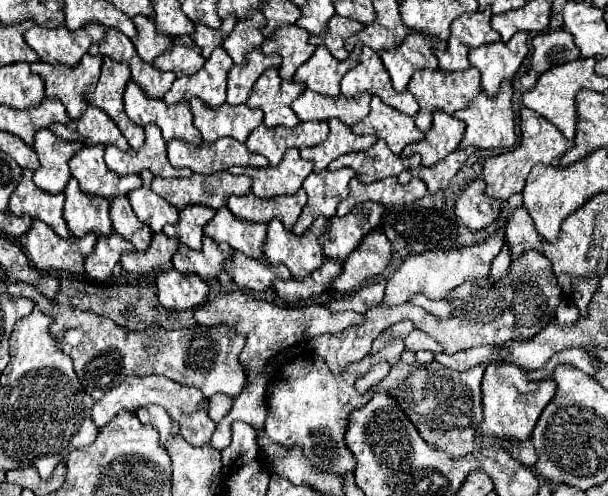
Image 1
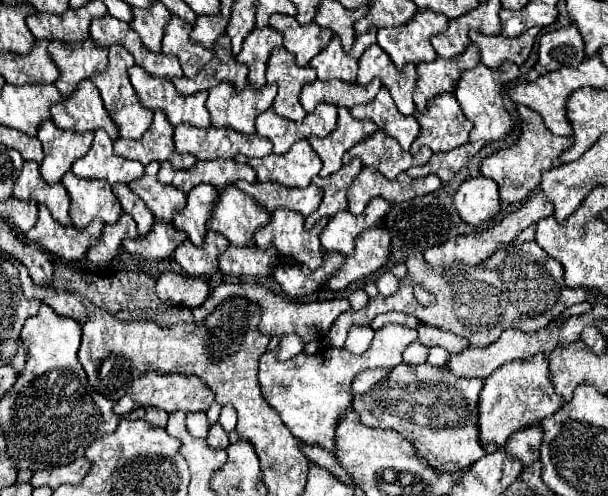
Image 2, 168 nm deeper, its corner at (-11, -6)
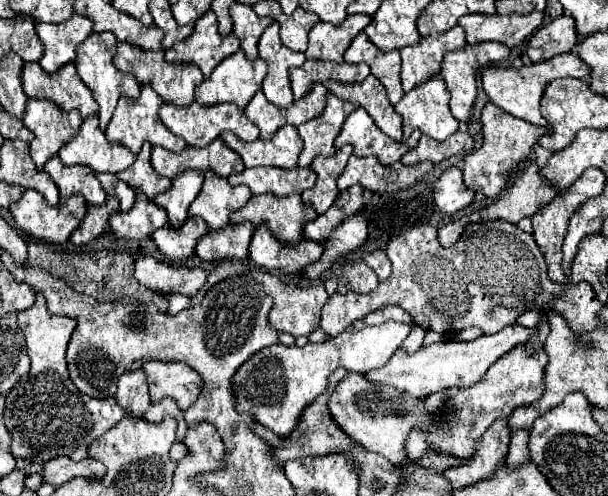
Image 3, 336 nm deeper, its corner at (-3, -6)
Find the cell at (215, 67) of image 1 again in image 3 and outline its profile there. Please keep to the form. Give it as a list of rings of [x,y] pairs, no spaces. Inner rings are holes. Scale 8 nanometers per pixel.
[[[207,11],[195,21],[191,37],[177,41],[171,49],[165,51],[165,59],[173,63],[199,65],[203,75],[209,77],[211,71],[237,49],[239,49],[239,39],[233,33],[221,37],[215,13]]]

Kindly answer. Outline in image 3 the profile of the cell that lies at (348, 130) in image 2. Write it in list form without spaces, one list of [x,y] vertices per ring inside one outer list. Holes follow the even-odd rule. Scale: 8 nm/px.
[[[329,91],[327,93],[327,105],[325,105],[323,113],[297,127],[297,131],[303,139],[303,151],[299,153],[297,165],[307,167],[307,165],[311,165],[311,161],[317,155],[331,157],[335,153],[333,141],[339,135],[339,129],[347,117],[347,113],[351,113],[353,109],[357,109],[355,103],[343,101]]]

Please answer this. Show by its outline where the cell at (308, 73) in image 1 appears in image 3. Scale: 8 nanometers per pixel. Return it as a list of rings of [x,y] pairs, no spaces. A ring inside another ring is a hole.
[[[349,15],[343,25],[327,25],[319,21],[309,33],[309,47],[305,51],[307,59],[325,59],[325,61],[343,61],[345,49],[361,33],[373,17],[367,15]]]

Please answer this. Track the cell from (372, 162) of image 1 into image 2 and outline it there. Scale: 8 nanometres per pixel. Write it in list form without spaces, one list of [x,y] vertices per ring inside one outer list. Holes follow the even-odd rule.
[[[377,131],[367,141],[349,149],[343,155],[343,163],[351,163],[351,159],[359,157],[365,167],[373,167],[379,173],[385,173],[387,179],[395,179],[409,167],[425,165],[432,155],[427,146],[422,147],[417,155],[409,155],[399,147],[397,141],[391,141],[391,137],[387,137],[383,131]]]

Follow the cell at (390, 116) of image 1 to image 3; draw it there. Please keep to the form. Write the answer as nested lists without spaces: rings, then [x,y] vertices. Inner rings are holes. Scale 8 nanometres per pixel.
[[[369,75],[361,83],[341,83],[341,81],[325,81],[325,87],[339,95],[345,101],[353,101],[355,105],[361,105],[367,109],[367,113],[373,117],[375,125],[395,141],[401,141],[401,117],[395,113],[393,105],[387,99],[387,91],[375,79]]]

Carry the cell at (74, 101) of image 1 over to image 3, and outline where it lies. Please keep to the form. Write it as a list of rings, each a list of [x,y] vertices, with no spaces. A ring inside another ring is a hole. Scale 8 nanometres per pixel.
[[[73,13],[69,21],[59,25],[35,21],[35,31],[43,43],[43,57],[39,59],[39,65],[47,73],[55,73],[65,63],[75,61],[77,45],[93,33],[93,21]]]

